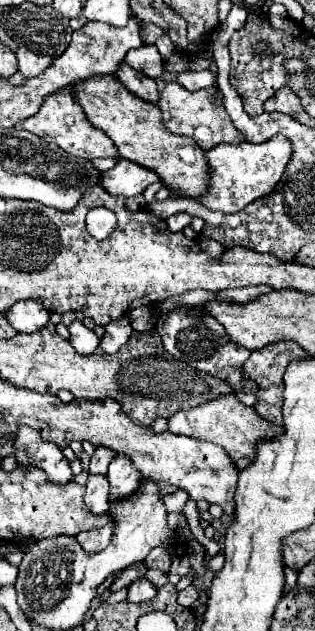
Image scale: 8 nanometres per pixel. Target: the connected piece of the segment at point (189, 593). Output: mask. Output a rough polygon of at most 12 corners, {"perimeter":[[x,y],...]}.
{"perimeter":[[188,586],[178,594],[178,604],[190,608],[198,600],[194,586]]}

